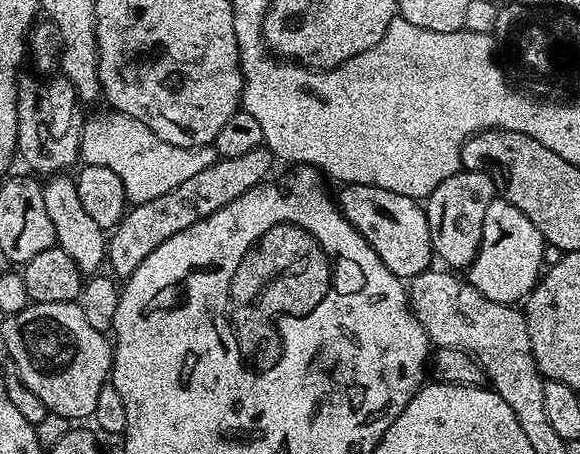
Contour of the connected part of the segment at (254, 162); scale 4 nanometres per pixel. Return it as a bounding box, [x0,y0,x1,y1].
[106,146,276,278]

